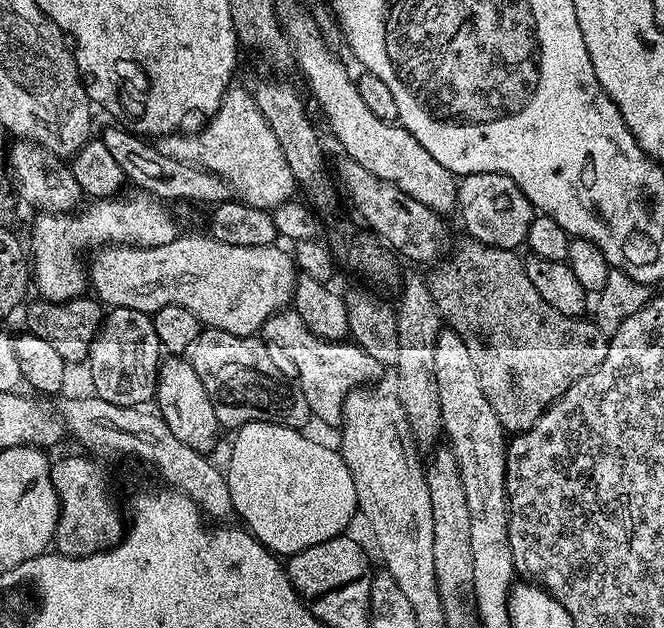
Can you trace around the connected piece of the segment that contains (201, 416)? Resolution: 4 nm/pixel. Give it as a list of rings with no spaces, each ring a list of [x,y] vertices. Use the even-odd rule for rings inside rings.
[[[165,359],[160,366],[157,399],[158,405],[160,404],[159,415],[164,417],[170,430],[174,430],[174,434],[178,434],[178,438],[182,438],[182,442],[189,444],[194,450],[212,454],[220,440],[222,425],[216,412],[217,403],[195,363]]]

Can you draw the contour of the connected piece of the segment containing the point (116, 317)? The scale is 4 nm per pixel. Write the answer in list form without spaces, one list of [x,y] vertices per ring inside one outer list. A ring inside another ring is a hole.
[[[112,308],[111,311],[103,317],[102,323],[96,329],[92,336],[92,349],[88,352],[90,365],[90,376],[94,387],[95,395],[106,398],[106,402],[114,402],[118,406],[127,408],[137,407],[128,396],[128,368],[132,368],[132,360],[140,356],[140,340],[144,336],[153,336],[158,331],[151,315],[138,310],[129,308]]]

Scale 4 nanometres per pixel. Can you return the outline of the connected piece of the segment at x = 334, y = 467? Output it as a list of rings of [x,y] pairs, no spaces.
[[[250,422],[235,429],[232,457],[228,460],[226,475],[232,494],[235,515],[244,516],[261,543],[281,558],[291,558],[296,552],[333,540],[347,529],[357,512],[354,478],[341,453],[335,447],[327,448],[316,440],[304,436],[303,431],[281,424]]]

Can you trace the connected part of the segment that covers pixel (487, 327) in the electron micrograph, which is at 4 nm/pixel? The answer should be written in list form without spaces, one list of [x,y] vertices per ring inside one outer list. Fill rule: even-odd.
[[[467,242],[468,244],[460,244],[456,248],[456,253],[445,255],[443,259],[435,265],[436,268],[432,272],[432,276],[427,277],[428,287],[432,290],[432,300],[436,303],[436,310],[441,321],[444,320],[449,329],[457,332],[458,335],[466,342],[466,350],[470,350],[470,358],[474,362],[474,366],[480,375],[482,382],[482,390],[487,394],[490,406],[498,414],[500,425],[503,426],[505,433],[519,434],[528,428],[536,425],[536,417],[544,415],[549,404],[553,404],[557,398],[570,386],[574,386],[574,382],[578,382],[578,378],[582,378],[586,374],[590,374],[600,365],[606,358],[608,353],[609,337],[599,332],[599,328],[595,322],[588,318],[577,318],[575,316],[567,316],[559,312],[554,306],[550,306],[550,302],[546,302],[546,298],[542,298],[542,294],[538,294],[538,290],[534,290],[534,282],[530,282],[530,278],[524,269],[525,261],[516,257],[517,253],[511,248],[495,248],[489,244],[477,244],[475,242]]]

